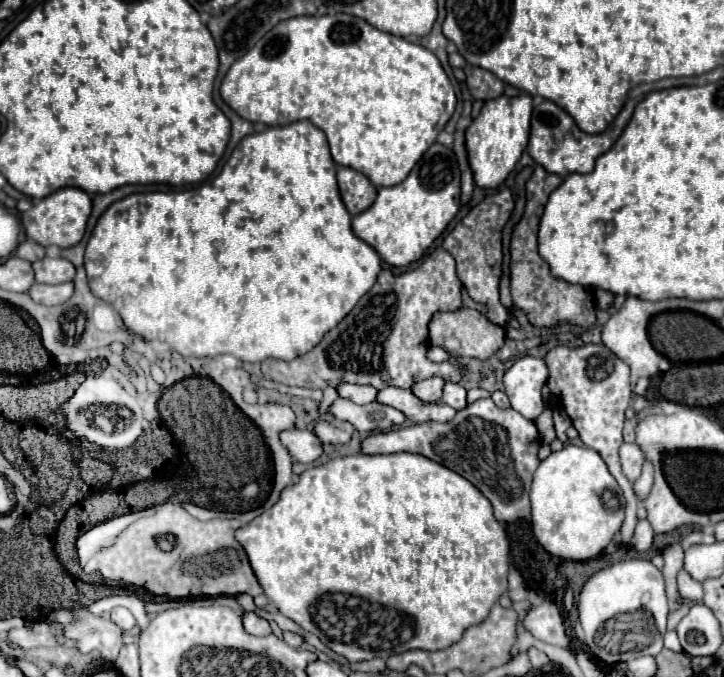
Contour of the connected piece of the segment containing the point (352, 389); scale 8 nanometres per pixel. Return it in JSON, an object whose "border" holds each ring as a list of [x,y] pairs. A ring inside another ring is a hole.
{"border":[[[340,385],[338,393],[340,393],[340,397],[350,399],[350,401],[354,401],[358,405],[366,405],[366,403],[376,401],[378,389],[370,387],[370,385]]]}

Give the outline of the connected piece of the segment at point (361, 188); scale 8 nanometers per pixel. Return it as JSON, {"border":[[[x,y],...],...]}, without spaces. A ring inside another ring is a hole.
{"border":[[[350,167],[338,169],[338,187],[342,201],[352,217],[368,209],[376,199],[376,187],[370,183],[370,179],[364,173]]]}

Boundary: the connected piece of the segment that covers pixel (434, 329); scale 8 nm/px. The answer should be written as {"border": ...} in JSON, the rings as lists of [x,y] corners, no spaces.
{"border":[[[458,309],[452,313],[436,313],[430,325],[430,343],[442,347],[450,355],[490,359],[506,341],[506,327],[490,323],[480,311]]]}

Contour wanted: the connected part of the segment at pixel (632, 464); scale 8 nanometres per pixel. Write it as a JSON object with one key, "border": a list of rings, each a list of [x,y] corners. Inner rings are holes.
{"border":[[[624,443],[620,447],[622,471],[624,471],[624,475],[628,477],[630,483],[634,483],[640,477],[644,461],[646,461],[646,455],[644,455],[644,451],[642,451],[642,447],[638,443]]]}

